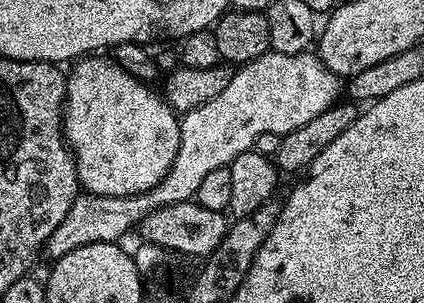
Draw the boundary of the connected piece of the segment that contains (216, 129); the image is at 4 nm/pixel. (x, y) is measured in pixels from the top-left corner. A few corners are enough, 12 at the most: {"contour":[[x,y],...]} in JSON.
{"contour":[[269,51],[185,113],[164,178],[131,196],[83,191],[51,261],[121,241],[212,170],[340,96],[317,55]]}

